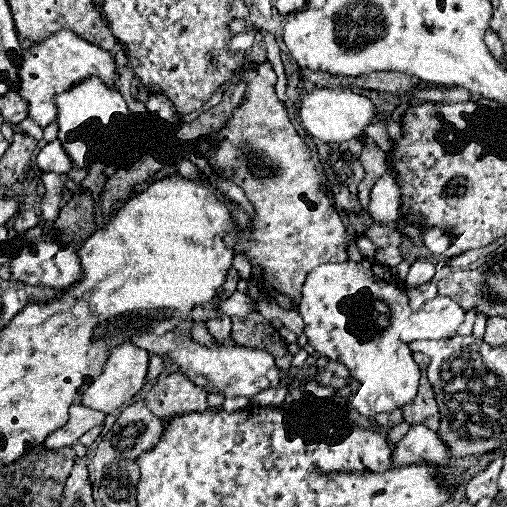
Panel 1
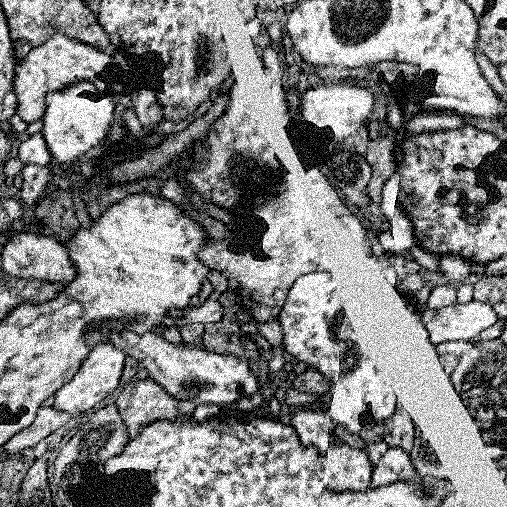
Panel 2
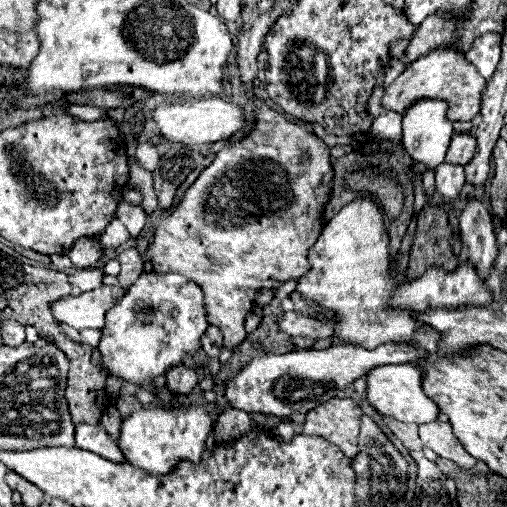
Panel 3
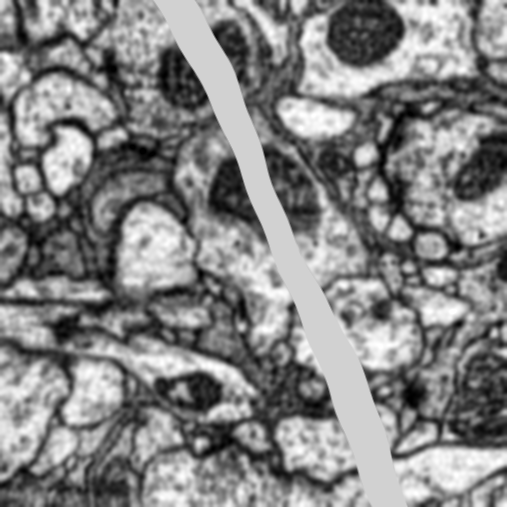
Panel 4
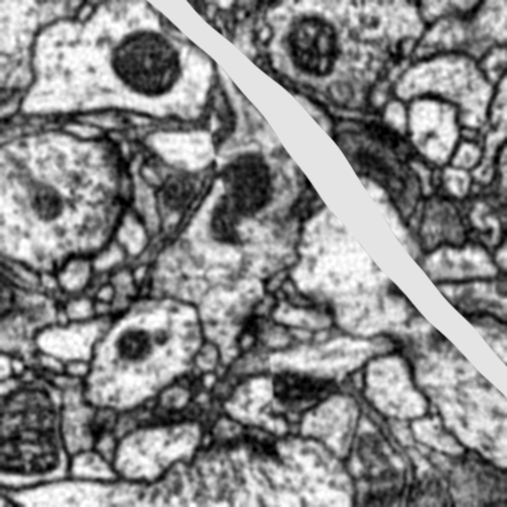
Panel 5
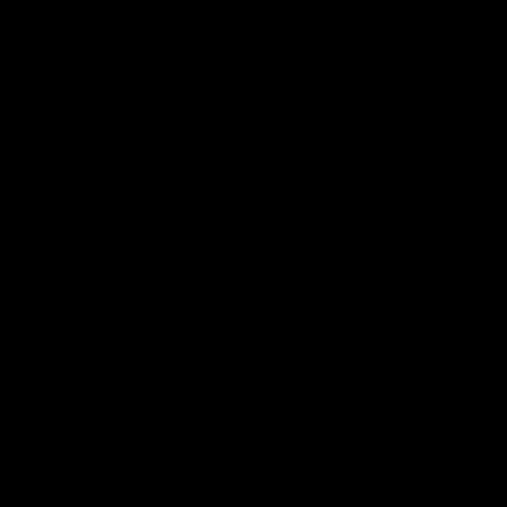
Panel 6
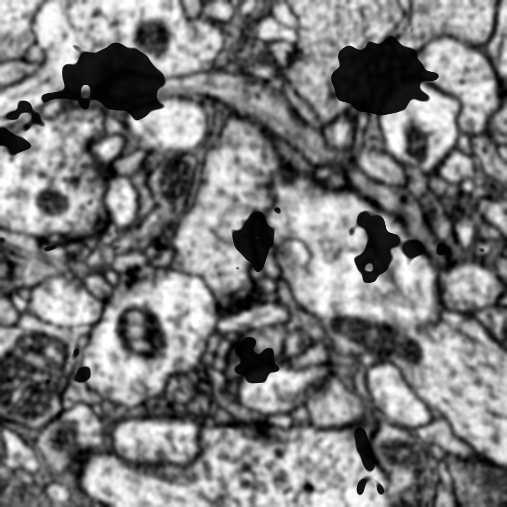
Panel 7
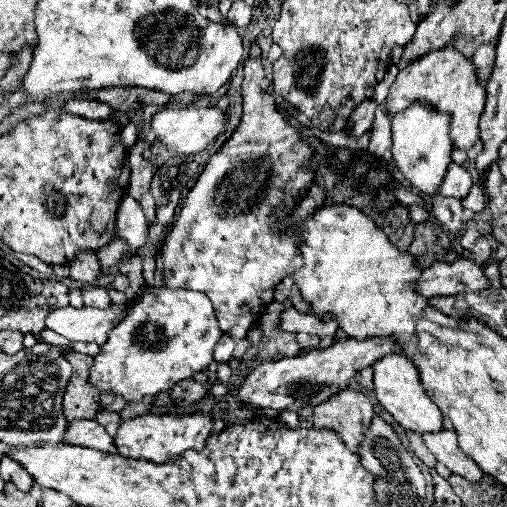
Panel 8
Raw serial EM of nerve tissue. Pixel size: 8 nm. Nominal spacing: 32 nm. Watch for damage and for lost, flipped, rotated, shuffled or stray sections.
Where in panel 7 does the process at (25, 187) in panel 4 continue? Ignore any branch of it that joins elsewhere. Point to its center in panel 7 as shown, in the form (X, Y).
(458, 168)

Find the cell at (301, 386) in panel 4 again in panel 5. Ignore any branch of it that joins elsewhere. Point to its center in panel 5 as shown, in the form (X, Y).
(174, 398)

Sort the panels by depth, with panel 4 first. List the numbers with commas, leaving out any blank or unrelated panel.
4, 3, 5, 8, 2, 1, 7

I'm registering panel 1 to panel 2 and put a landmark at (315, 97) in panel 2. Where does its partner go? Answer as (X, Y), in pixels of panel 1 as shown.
(311, 102)

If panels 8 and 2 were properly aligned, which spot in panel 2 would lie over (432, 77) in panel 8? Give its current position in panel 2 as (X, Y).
(72, 65)

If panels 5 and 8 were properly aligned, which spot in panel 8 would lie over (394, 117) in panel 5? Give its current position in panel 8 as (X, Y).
(380, 139)

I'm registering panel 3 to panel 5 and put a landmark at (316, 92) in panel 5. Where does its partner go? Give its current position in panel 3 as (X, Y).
(311, 123)

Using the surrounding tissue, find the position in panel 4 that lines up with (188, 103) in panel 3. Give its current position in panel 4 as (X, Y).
(332, 102)

